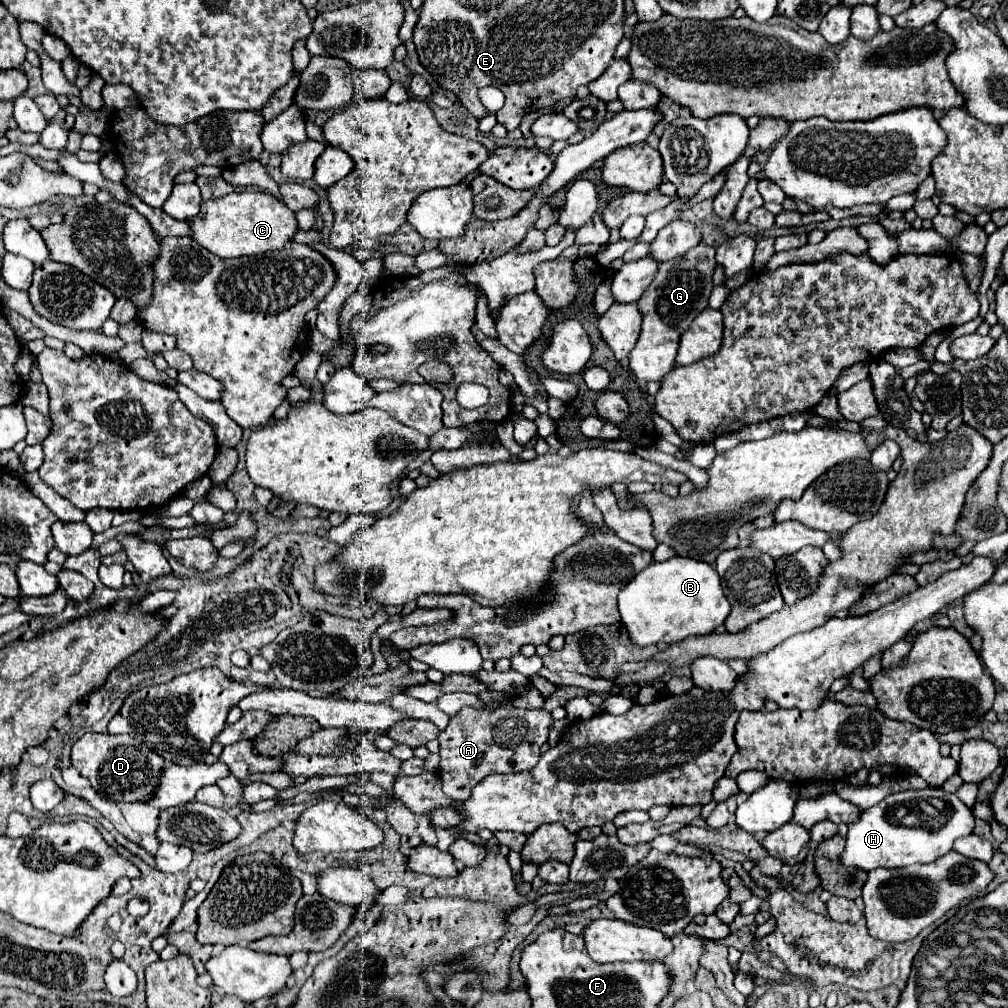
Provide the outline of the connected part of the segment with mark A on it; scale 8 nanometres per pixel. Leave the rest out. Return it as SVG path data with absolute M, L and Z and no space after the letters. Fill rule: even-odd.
M511 704L501 708L461 708L451 718L449 726L439 732L439 774L443 778L443 792L455 802L465 802L471 788L489 774L509 774L535 768L541 756L539 746L547 742L551 722L551 712L545 708L523 710Z

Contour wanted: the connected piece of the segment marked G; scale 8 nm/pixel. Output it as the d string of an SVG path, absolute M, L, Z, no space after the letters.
M697 244L677 262L669 260L659 266L653 284L639 298L639 308L643 314L641 336L637 346L629 356L629 368L639 378L639 382L661 382L665 374L675 368L675 354L679 348L681 334L691 326L693 318L707 308L709 292L713 290L713 268L715 268L715 248L707 244Z

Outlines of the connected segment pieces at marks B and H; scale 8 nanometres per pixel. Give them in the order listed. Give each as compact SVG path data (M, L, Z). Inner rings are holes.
M673 556L665 562L651 562L619 592L621 622L629 632L629 638L637 646L649 644L675 644L687 636L705 636L715 632L731 612L731 604L723 594L719 576L713 566Z
M939 788L895 792L883 798L879 804L863 810L859 818L849 824L841 864L845 868L861 868L865 872L871 872L875 868L903 868L917 862L933 862L947 854L957 838L969 836L973 832L973 826L973 812L955 794L947 794ZM905 812L921 816L925 828L903 826Z

